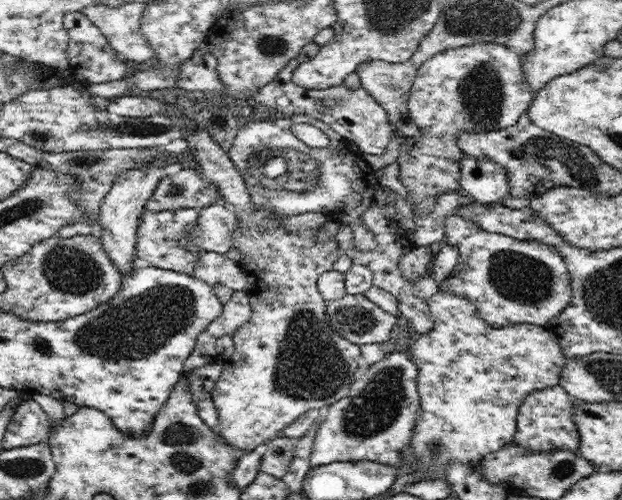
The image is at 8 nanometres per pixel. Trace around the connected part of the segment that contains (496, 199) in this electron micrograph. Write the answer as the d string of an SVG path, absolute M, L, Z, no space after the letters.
M464 153L459 160L459 184L481 205L493 205L504 202L510 196L507 171L488 158L473 158Z

